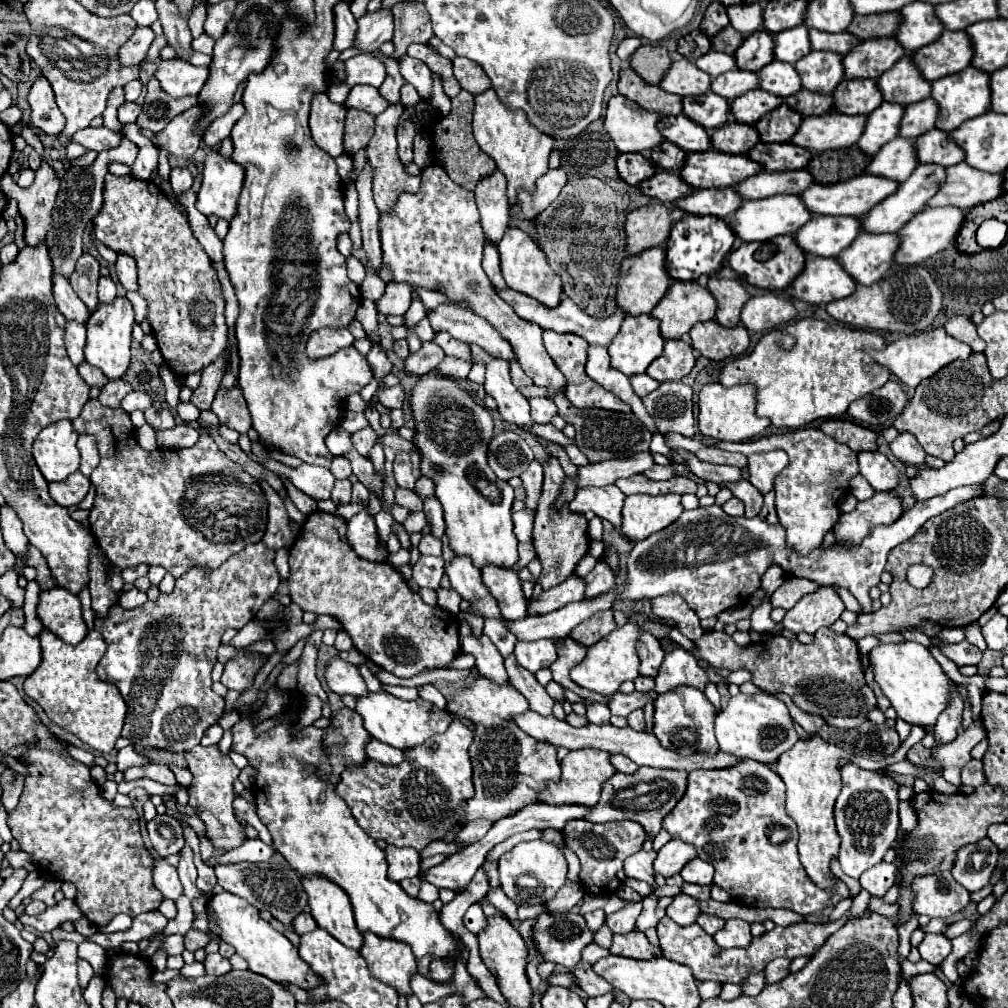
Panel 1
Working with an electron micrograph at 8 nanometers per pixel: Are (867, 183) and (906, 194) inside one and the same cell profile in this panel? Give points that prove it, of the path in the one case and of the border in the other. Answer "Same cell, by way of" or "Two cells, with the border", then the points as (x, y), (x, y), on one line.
Two cells, with the border (862, 218), (874, 206), (877, 206), (888, 196), (894, 194), (898, 189), (899, 183)

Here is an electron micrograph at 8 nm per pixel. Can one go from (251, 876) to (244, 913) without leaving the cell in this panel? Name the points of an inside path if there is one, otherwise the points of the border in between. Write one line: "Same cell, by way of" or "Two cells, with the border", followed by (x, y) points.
Two cells, with the border (225, 891), (244, 898), (245, 901), (248, 901), (248, 904), (251, 904), (259, 911)

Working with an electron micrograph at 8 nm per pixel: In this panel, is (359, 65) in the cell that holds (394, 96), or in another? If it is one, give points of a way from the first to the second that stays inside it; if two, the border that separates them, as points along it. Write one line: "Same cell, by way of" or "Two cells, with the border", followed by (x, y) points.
Two cells, with the border (372, 53), (372, 56), (374, 58), (377, 58), (377, 61), (380, 61), (381, 65), (384, 65), (385, 68), (385, 80), (379, 88)

